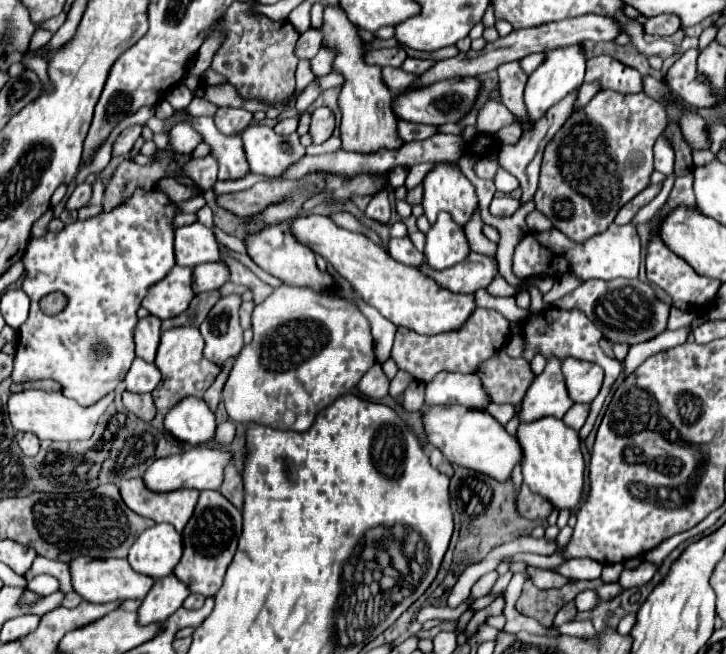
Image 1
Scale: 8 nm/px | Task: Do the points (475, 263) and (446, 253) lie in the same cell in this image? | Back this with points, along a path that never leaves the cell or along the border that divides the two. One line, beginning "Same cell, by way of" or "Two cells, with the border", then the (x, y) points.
Two cells, with the border (423, 261), (427, 263), (427, 265), (433, 271), (444, 271), (446, 268), (451, 268), (452, 266), (459, 264), (461, 261), (464, 261), (471, 251)

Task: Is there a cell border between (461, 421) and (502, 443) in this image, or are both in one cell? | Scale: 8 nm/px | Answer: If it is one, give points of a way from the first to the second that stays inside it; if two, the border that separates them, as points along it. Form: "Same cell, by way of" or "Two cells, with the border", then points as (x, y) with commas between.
Same cell, by way of (483, 436)

